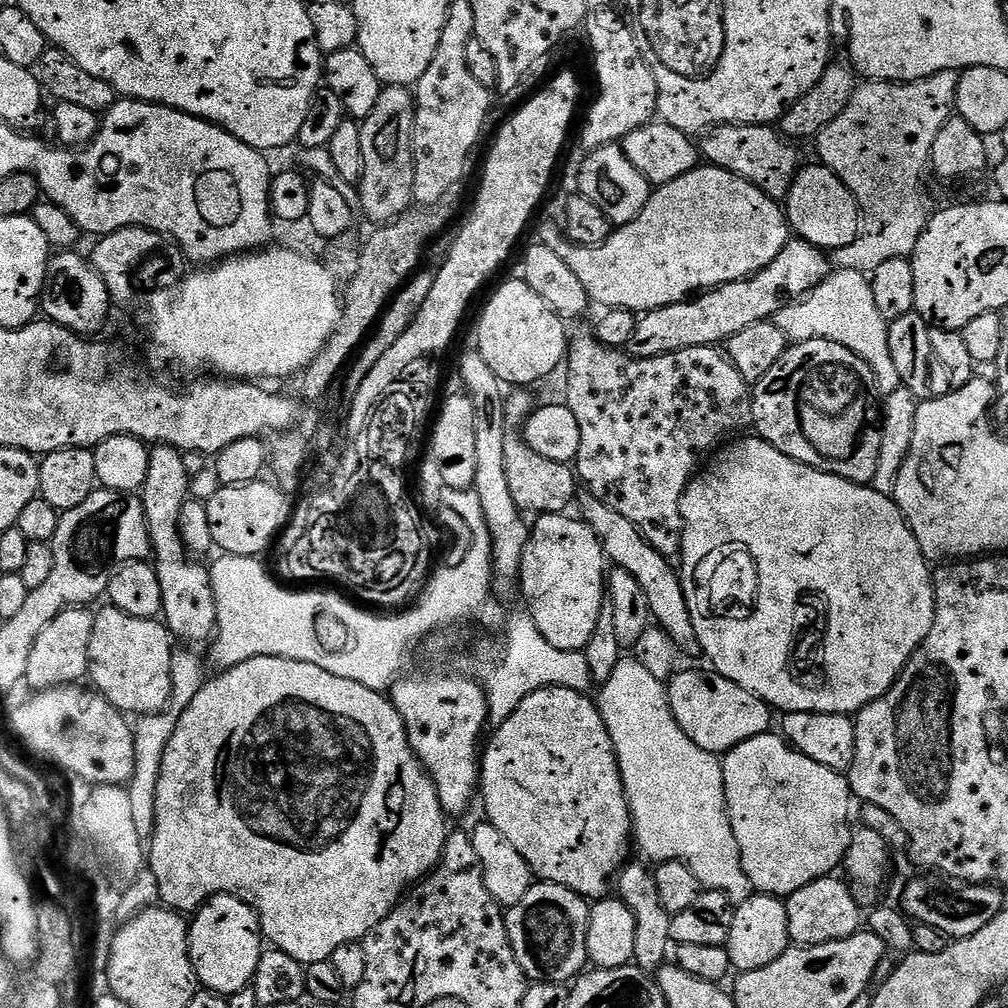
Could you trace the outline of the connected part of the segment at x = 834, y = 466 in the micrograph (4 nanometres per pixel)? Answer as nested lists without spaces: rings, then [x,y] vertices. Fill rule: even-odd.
[[[807,340],[801,344],[793,343],[784,351],[782,358],[770,366],[766,378],[752,388],[755,435],[782,454],[819,472],[841,476],[855,484],[871,485],[878,470],[878,454],[882,450],[882,408],[878,400],[876,404],[877,384],[876,376],[866,361],[846,346],[838,346],[838,342]]]

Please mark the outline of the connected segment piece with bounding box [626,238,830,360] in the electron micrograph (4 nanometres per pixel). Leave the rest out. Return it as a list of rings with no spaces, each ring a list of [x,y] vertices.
[[[799,238],[789,239],[788,245],[777,256],[771,257],[753,276],[701,291],[695,298],[681,300],[679,304],[662,306],[653,312],[643,313],[636,321],[634,334],[630,334],[626,351],[638,360],[645,360],[651,356],[661,356],[687,348],[723,345],[731,336],[738,334],[738,330],[746,330],[746,326],[754,326],[763,320],[772,320],[778,310],[782,310],[792,299],[799,298],[818,287],[829,274],[830,256],[827,251]]]

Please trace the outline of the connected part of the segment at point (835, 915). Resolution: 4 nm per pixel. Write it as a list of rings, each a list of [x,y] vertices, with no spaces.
[[[839,875],[823,876],[810,882],[810,886],[802,886],[802,890],[787,897],[786,903],[788,939],[793,945],[801,948],[822,946],[826,942],[838,942],[861,931],[862,906],[854,898],[851,888]]]

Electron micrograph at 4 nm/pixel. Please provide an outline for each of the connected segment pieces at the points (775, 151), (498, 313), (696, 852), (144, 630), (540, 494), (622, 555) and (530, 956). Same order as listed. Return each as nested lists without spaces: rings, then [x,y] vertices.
[[[723,124],[721,128],[711,129],[703,140],[702,152],[711,167],[726,170],[758,186],[758,190],[777,202],[786,200],[796,173],[802,167],[797,145],[767,124]]]
[[[523,278],[508,280],[488,300],[480,325],[476,328],[475,347],[486,358],[490,370],[505,386],[532,386],[544,380],[556,367],[565,363],[570,343],[565,321]]]
[[[621,658],[612,673],[604,677],[599,688],[600,696],[595,697],[596,708],[614,742],[624,783],[624,797],[628,799],[632,815],[635,847],[637,844],[652,862],[677,860],[690,866],[701,889],[726,894],[733,905],[749,900],[754,895],[754,889],[746,878],[746,870],[742,870],[738,842],[730,826],[724,793],[723,763],[713,753],[702,750],[702,746],[694,746],[694,742],[686,738],[668,705],[665,681],[654,678],[654,674],[650,674],[650,670],[646,670],[640,660]]]
[[[105,606],[95,613],[94,630],[90,634],[90,654],[88,655],[88,676],[93,680],[95,691],[125,714],[141,712],[144,718],[153,712],[162,712],[172,699],[172,657],[173,637],[159,619],[138,618],[122,610]]]
[[[516,390],[504,401],[504,425],[506,426],[506,446],[504,446],[504,462],[506,466],[506,483],[510,486],[510,498],[518,505],[525,514],[564,514],[573,507],[577,499],[578,477],[567,464],[550,462],[550,458],[542,458],[535,450],[526,446],[521,435],[524,421],[532,413],[534,401],[531,391]]]
[[[584,494],[579,497],[578,508],[579,504],[579,519],[583,520],[586,526],[590,526],[590,530],[594,530],[598,542],[604,547],[605,557],[615,567],[626,570],[628,574],[634,574],[634,578],[638,578],[638,586],[642,586],[642,594],[646,594],[646,602],[650,602],[653,621],[674,642],[677,653],[684,655],[685,652],[688,656],[699,657],[700,643],[686,602],[685,585],[682,583],[681,573],[679,576],[672,569],[675,568],[673,561],[662,558],[662,554],[658,554],[658,550],[654,550],[654,546],[646,542],[638,526],[634,526],[634,522],[629,522],[623,514],[610,510],[606,502],[598,502],[598,498]]]
[[[547,882],[533,883],[526,898],[507,909],[510,946],[529,981],[564,984],[575,981],[585,971],[589,963],[586,946],[589,911],[585,897],[566,886]]]

